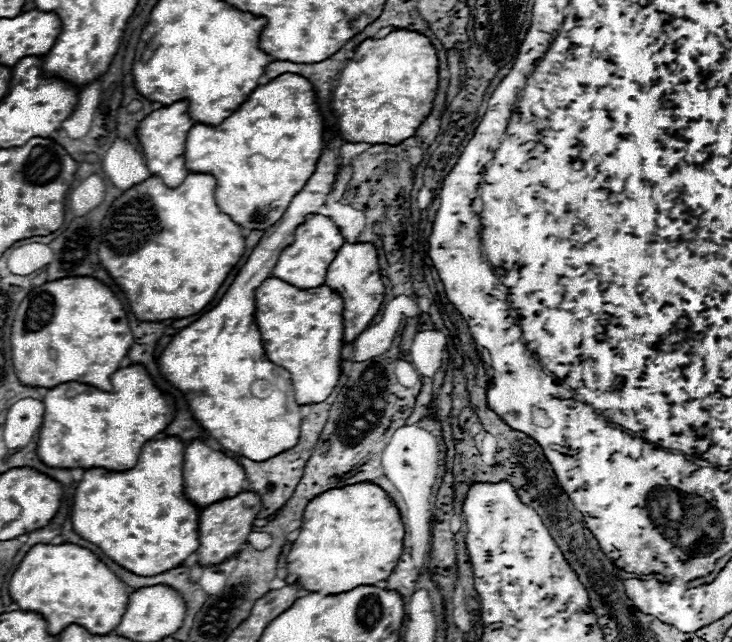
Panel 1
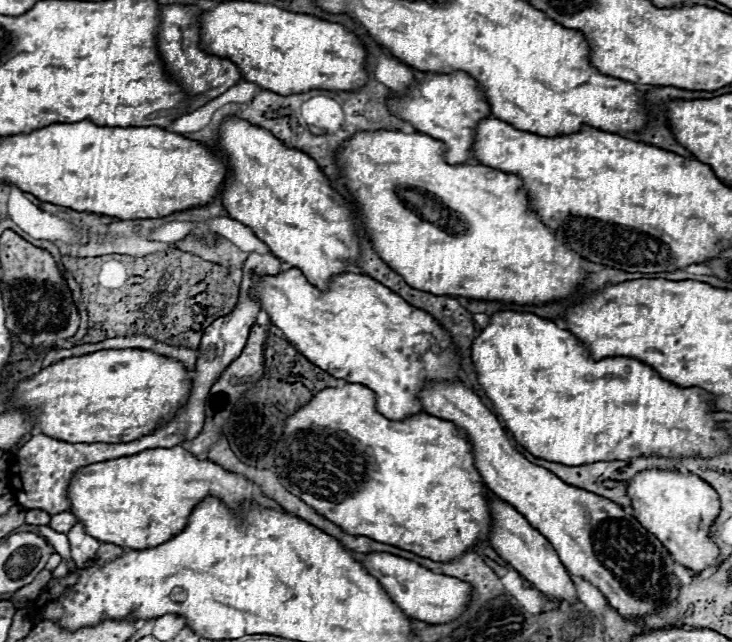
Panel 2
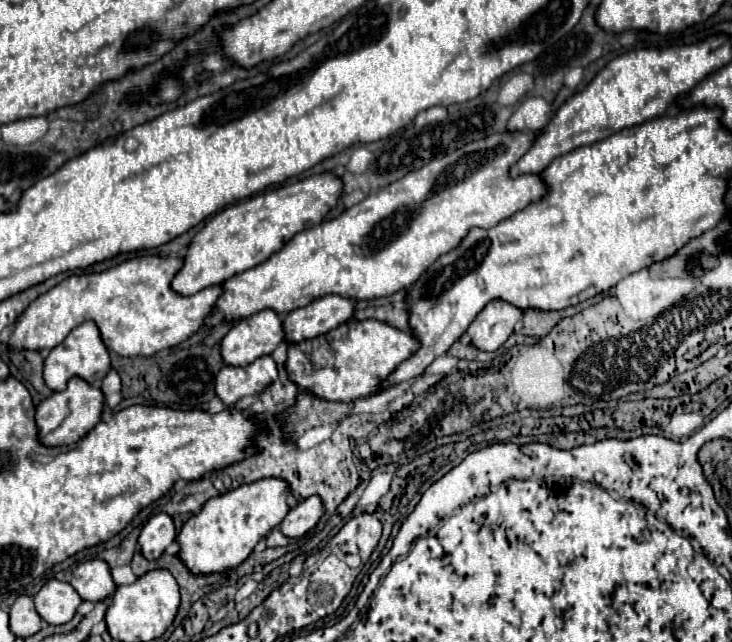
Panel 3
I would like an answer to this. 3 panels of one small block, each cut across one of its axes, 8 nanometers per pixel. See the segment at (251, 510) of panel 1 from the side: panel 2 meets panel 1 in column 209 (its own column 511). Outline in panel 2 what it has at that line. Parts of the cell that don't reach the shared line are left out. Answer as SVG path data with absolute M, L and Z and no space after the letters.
M492 496L490 498L490 512L492 512L492 520L494 520L494 526L492 526L492 532L490 532L490 544L492 544L492 548L514 570L518 570L530 584L534 584L536 590L544 592L550 600L568 602L568 604L578 602L574 582L572 582L570 574L566 572L566 568L562 566L562 562L560 562L556 550L552 548L552 544L536 528L532 528L526 522L526 518L522 514L518 514L508 502Z

